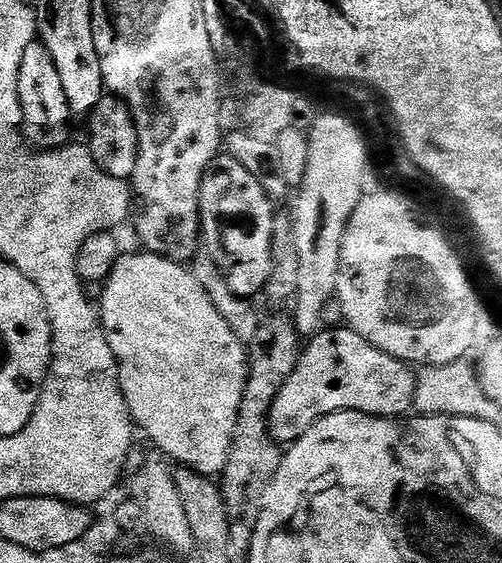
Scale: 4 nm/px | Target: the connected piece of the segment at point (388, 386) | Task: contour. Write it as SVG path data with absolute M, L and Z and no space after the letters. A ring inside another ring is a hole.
M349 327L339 328L335 333L338 334L334 342L315 361L303 360L274 398L268 429L275 442L297 442L323 417L334 413L366 413L369 417L402 419L415 408L418 382L407 362L397 361L380 351Z

